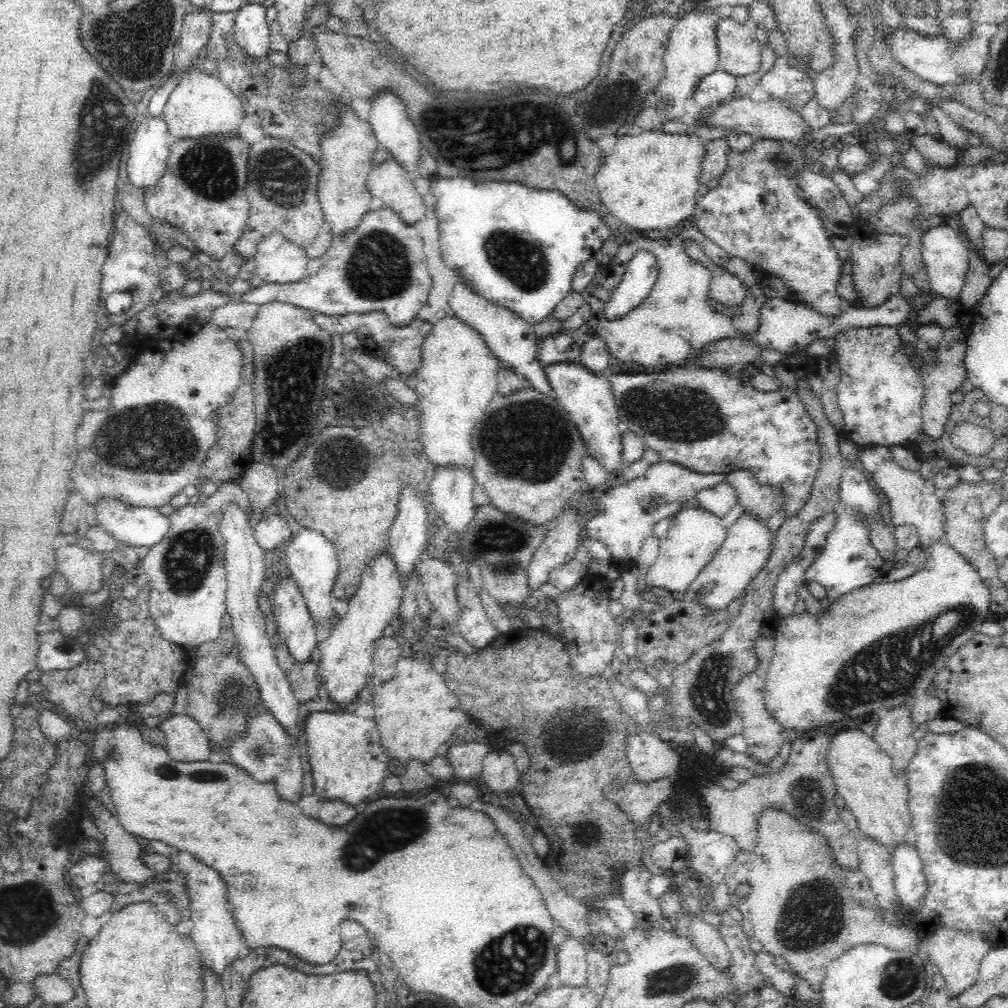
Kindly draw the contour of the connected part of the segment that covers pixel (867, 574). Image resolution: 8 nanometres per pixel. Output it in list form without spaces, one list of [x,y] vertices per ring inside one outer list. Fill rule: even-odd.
[[[845,466],[839,486],[839,502],[834,511],[838,516],[836,526],[826,537],[826,544],[820,554],[807,568],[804,582],[800,584],[799,588],[799,598],[806,603],[805,610],[810,614],[822,614],[841,597],[862,588],[862,586],[881,581],[886,572],[883,566],[884,560],[872,545],[868,533],[870,522],[883,523],[880,501],[861,468]],[[809,582],[818,582],[826,590],[824,600],[818,600],[810,594]]]

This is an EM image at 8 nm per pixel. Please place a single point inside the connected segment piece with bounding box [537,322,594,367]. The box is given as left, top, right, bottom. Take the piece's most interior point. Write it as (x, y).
(565, 346)

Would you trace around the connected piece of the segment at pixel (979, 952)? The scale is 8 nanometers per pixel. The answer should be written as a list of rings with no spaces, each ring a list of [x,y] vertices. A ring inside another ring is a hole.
[[[945,926],[926,938],[923,946],[927,947],[930,963],[936,965],[942,974],[948,994],[955,1002],[958,994],[962,994],[964,990],[968,990],[978,981],[980,964],[984,956],[991,950],[988,940],[984,939],[984,936],[978,935],[978,933],[968,933],[968,931],[952,931]]]

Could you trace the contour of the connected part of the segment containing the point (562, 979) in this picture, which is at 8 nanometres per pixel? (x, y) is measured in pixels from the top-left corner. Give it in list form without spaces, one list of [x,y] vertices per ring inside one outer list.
[[[568,936],[566,941],[558,947],[556,955],[560,986],[584,986],[588,969],[587,946],[588,943]]]

